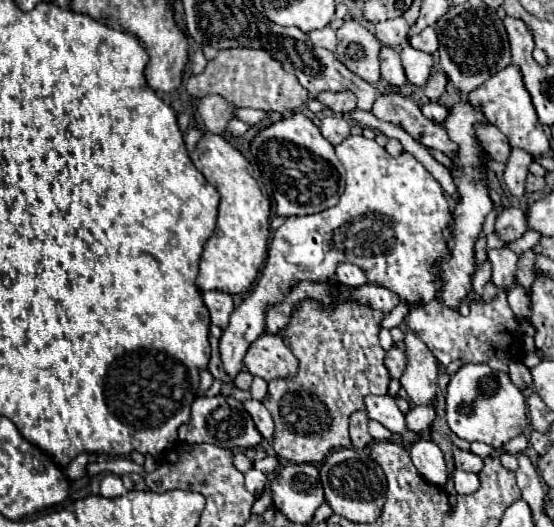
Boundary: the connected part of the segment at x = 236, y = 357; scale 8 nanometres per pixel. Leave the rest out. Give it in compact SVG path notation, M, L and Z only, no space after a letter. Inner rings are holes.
M364 136L346 138L342 144L336 146L336 156L340 158L346 170L346 192L342 194L340 202L318 214L286 218L286 222L274 232L274 238L268 246L268 258L258 286L230 316L230 324L220 338L222 364L230 376L236 376L240 372L242 358L248 346L264 332L266 310L274 304L280 304L298 282L332 280L336 276L336 264L340 264L340 260L356 264L366 274L370 284L396 292L402 302L432 302L438 296L442 276L438 262L450 254L452 244L452 212L440 182L412 154L404 152L394 158L386 152L386 148L378 146L374 140L368 140Z

